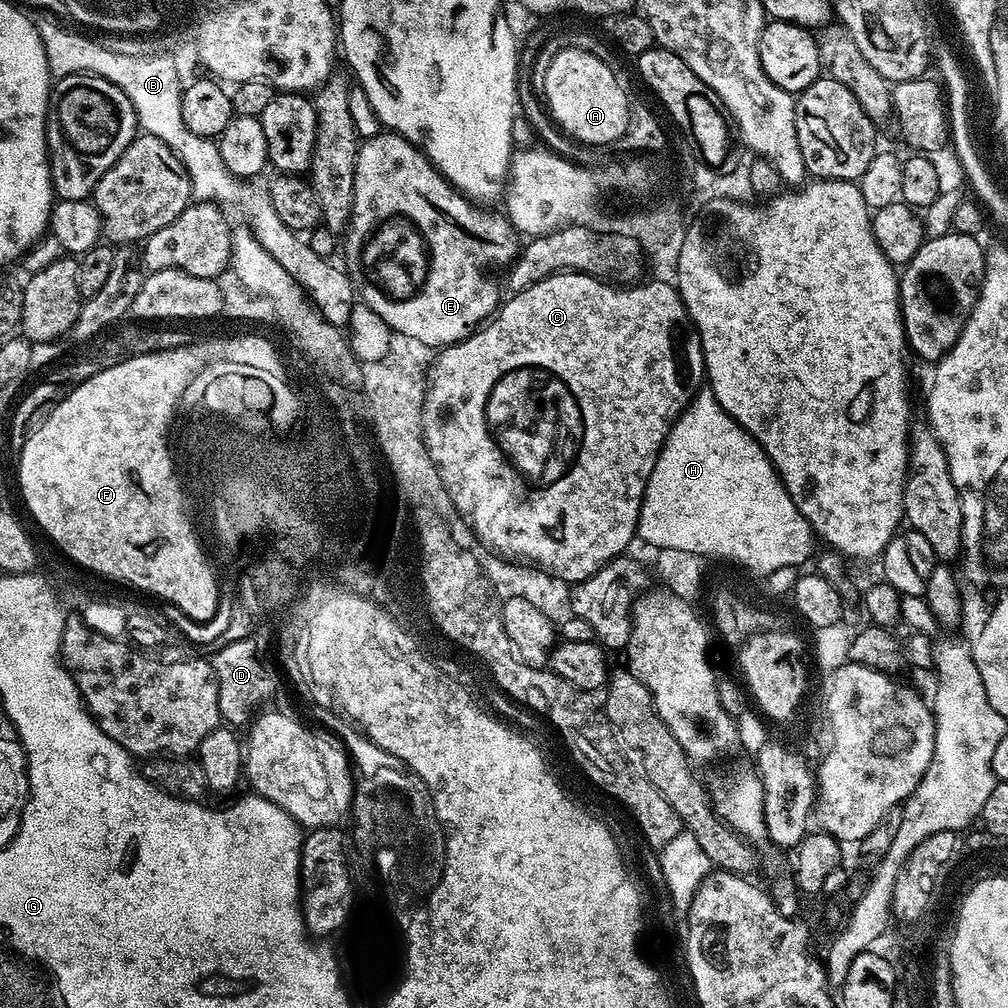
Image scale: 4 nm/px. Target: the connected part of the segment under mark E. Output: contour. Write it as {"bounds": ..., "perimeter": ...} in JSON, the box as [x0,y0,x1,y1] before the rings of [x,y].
{"bounds":[354,130,522,350],"perimeter":[[[381,130],[377,136],[367,137],[357,147],[354,192],[360,192],[360,216],[356,220],[356,228],[360,232],[368,230],[378,218],[394,212],[406,212],[412,218],[418,218],[418,224],[422,226],[432,246],[432,270],[424,294],[416,300],[410,300],[408,304],[386,304],[386,312],[380,319],[386,322],[386,326],[390,326],[395,332],[410,334],[410,338],[418,338],[418,342],[426,342],[426,346],[439,350],[447,348],[449,344],[457,344],[459,340],[465,340],[495,313],[502,295],[500,296],[499,290],[492,285],[492,280],[488,277],[488,267],[491,264],[511,265],[522,247],[521,241],[516,241],[518,233],[507,215],[495,216],[492,210],[469,200],[429,162],[419,148],[415,148],[406,138],[387,130]]]}

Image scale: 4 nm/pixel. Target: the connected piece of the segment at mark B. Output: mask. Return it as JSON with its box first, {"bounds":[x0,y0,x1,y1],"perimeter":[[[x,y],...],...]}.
{"bounds":[35,15,356,329],"perimeter":[[[37,15],[35,22],[42,46],[46,46],[46,62],[53,77],[76,76],[86,72],[89,76],[101,76],[106,78],[106,82],[114,82],[114,86],[121,88],[126,98],[130,98],[139,131],[166,142],[166,146],[170,146],[170,150],[174,150],[176,157],[184,164],[192,183],[193,197],[206,204],[216,204],[233,217],[236,215],[235,219],[248,226],[258,242],[274,256],[275,261],[280,262],[290,277],[296,279],[304,291],[310,294],[315,308],[325,319],[339,329],[348,324],[356,295],[347,271],[340,266],[335,268],[331,259],[314,254],[307,239],[291,232],[286,222],[278,218],[274,202],[270,202],[267,183],[245,182],[230,174],[220,157],[219,143],[215,139],[186,130],[186,122],[182,122],[182,82],[173,72],[172,63],[168,59],[153,54],[118,54],[114,50],[106,50],[99,39],[79,36],[63,28],[56,20],[47,20]]]}

